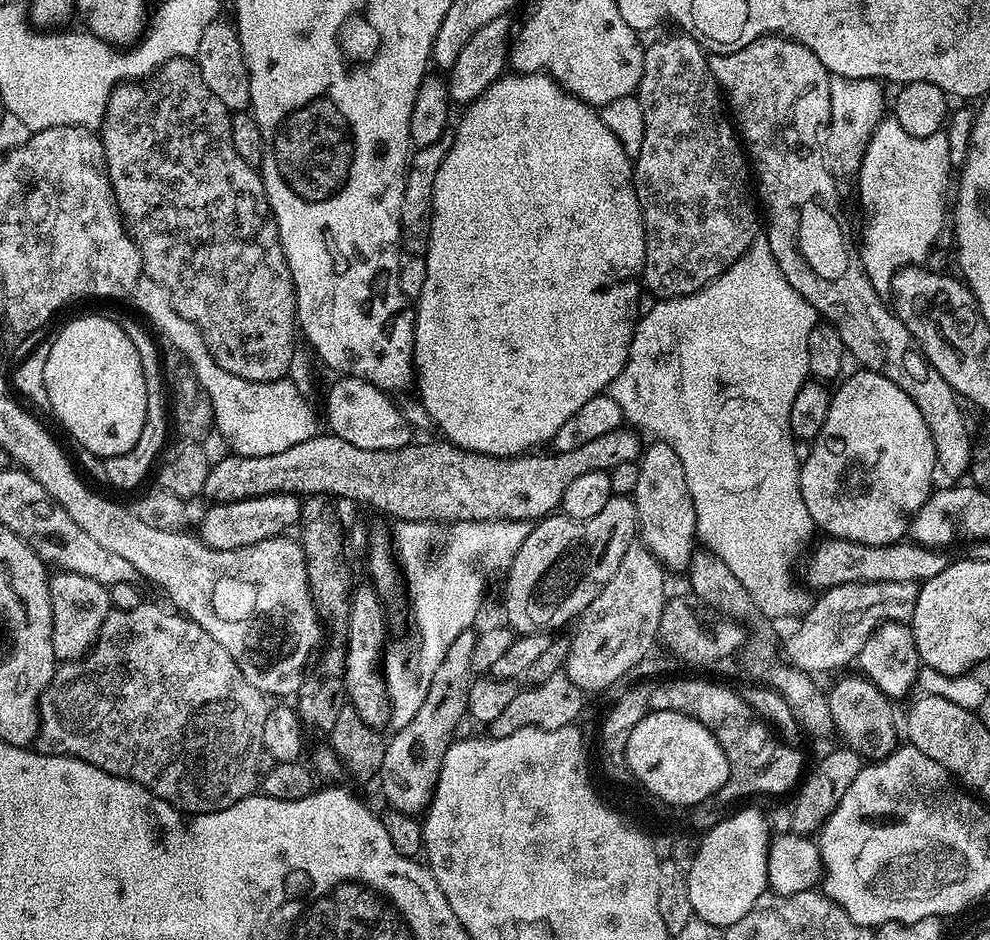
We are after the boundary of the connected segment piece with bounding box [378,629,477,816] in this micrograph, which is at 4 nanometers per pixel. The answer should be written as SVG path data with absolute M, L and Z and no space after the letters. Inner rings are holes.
M473 629L454 638L441 665L434 670L421 709L413 721L397 729L385 743L378 783L389 807L415 816L427 809L441 772L442 758L453 742L458 724L467 717L470 686L474 679L472 662L476 638L477 633Z

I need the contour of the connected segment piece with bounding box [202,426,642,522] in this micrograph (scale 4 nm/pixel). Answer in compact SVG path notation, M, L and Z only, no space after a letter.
M621 426L619 428L615 428L610 434L601 434L598 438L590 438L590 442L582 442L582 446L578 446L574 450L566 450L565 452L557 452L553 451L551 453L552 456L536 456L540 454L525 454L523 456L487 456L486 454L478 454L477 452L471 452L470 450L466 450L465 448L459 448L457 444L450 444L447 442L439 442L440 444L419 444L419 442L413 442L407 444L405 448L399 448L398 450L362 450L362 446L350 446L350 442L342 442L342 438L338 438L337 436L333 436L331 434L317 434L315 436L311 436L310 438L306 438L306 442L298 442L298 446L290 446L290 450L282 450L278 454L266 454L265 456L237 456L235 454L227 454L228 456L224 456L220 461L213 463L208 470L208 477L206 478L206 486L204 487L202 496L203 499L208 499L208 502L215 502L217 504L229 504L230 502L234 502L235 500L249 500L250 498L254 498L255 496L265 496L266 494L274 494L275 492L291 492L293 494L303 494L305 497L310 496L319 496L321 494L329 497L329 498L337 498L336 496L341 496L344 500L357 500L360 504L369 504L372 508L377 508L380 512L389 512L390 515L396 516L395 519L397 521L401 520L430 520L433 522L455 522L458 520L526 520L529 522L539 522L544 519L545 516L551 516L553 513L560 508L560 503L562 502L562 498L566 494L567 488L570 486L570 482L574 482L574 478L578 478L581 474L590 474L591 472L606 472L611 473L613 471L612 468L620 468L623 464L628 464L631 462L639 461L642 455L642 443L640 444L641 437L637 435L635 431L631 427Z

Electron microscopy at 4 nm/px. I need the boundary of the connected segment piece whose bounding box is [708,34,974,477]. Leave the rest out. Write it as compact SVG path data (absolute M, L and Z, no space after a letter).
M779 34L758 38L737 52L709 55L708 65L717 85L726 93L727 107L746 145L751 167L758 177L759 191L760 188L764 191L764 200L769 204L766 235L772 259L778 262L782 274L786 274L786 282L790 282L790 286L794 286L794 290L798 290L798 294L802 294L802 298L806 298L827 323L836 327L845 353L851 359L853 356L861 369L890 378L890 382L894 382L894 386L898 386L898 390L905 392L914 406L918 406L934 438L937 469L948 476L967 477L972 466L974 443L964 421L964 412L960 409L961 401L946 378L930 366L920 345L896 317L885 297L874 290L870 278L864 273L857 241L848 233L848 220L840 209L840 192L836 189L838 180L822 147L821 132L830 114L830 73L826 66L822 66L806 46Z

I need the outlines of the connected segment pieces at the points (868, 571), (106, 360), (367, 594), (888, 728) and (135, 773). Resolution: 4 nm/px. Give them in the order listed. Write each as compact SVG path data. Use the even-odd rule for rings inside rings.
M820 538L811 545L804 564L803 583L809 589L827 590L834 586L862 582L923 582L942 574L950 563L949 553L938 548L927 548L915 542L897 542L883 548L869 544L855 544L849 540Z
M80 316L72 320L50 343L50 354L46 360L44 385L48 395L50 412L60 419L60 424L85 448L93 452L96 458L128 454L130 446L138 442L142 426L146 422L148 395L146 378L142 374L142 362L134 342L122 330L115 319L107 320L104 316Z
M357 581L353 585L349 600L348 618L345 627L346 646L344 646L344 685L349 705L360 718L372 728L381 729L389 720L389 694L386 690L383 653L386 644L386 612L383 597L371 581Z
M841 675L836 685L827 689L828 705L830 706L830 718L833 729L838 733L845 745L859 752L865 761L875 762L884 760L896 751L896 712L892 709L893 701L874 682L870 682L867 676ZM844 676L844 677L843 677Z
M142 602L136 609L109 612L91 652L80 660L70 660L57 667L52 681L40 696L40 729L34 741L34 748L47 756L73 756L82 762L90 762L90 766L98 766L98 770L106 770L115 776L138 782L143 788L149 788L158 798L185 814L226 810L234 806L234 802L245 800L257 791L258 781L262 776L260 757L265 755L262 730L270 700L264 693L250 686L250 682L246 682L234 658L230 658L230 654L226 654L226 650L222 650L222 646L218 646L218 642L214 642L214 638L210 638L206 630L202 630L202 626L175 610L165 608Z

